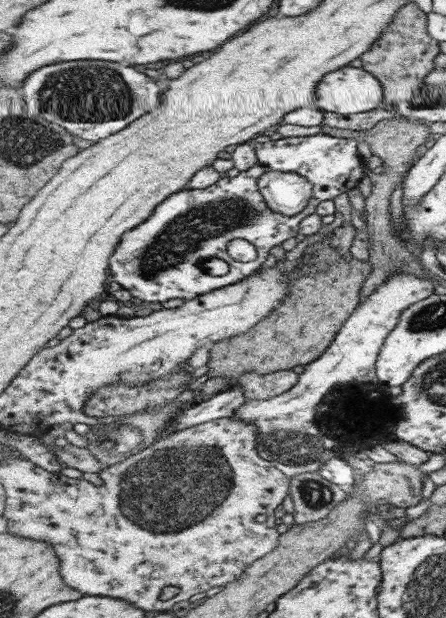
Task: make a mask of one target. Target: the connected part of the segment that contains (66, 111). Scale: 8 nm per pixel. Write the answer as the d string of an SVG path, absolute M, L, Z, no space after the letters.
M62 62L31 73L21 87L32 117L43 117L93 143L111 137L162 105L165 88L119 62Z

